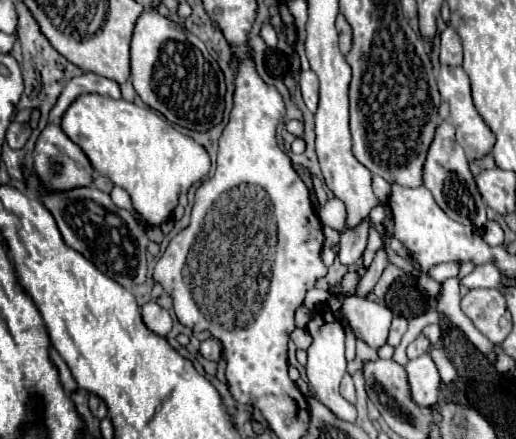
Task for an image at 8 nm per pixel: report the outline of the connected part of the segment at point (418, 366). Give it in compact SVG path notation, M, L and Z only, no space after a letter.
M424 353L406 365L408 383L412 389L412 399L418 405L434 405L442 387L438 367L430 353Z

